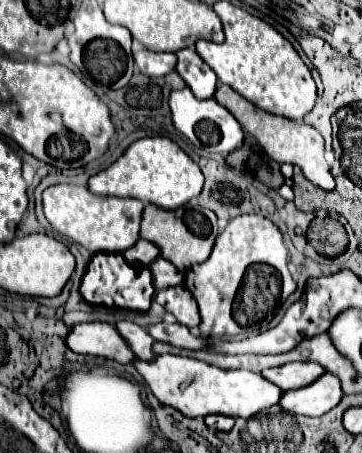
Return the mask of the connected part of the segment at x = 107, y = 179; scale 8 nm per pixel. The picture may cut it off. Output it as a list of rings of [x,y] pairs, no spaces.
[[[151,136],[133,142],[107,170],[89,178],[89,190],[99,196],[137,198],[163,210],[181,208],[203,190],[203,174],[199,166],[169,138]]]

